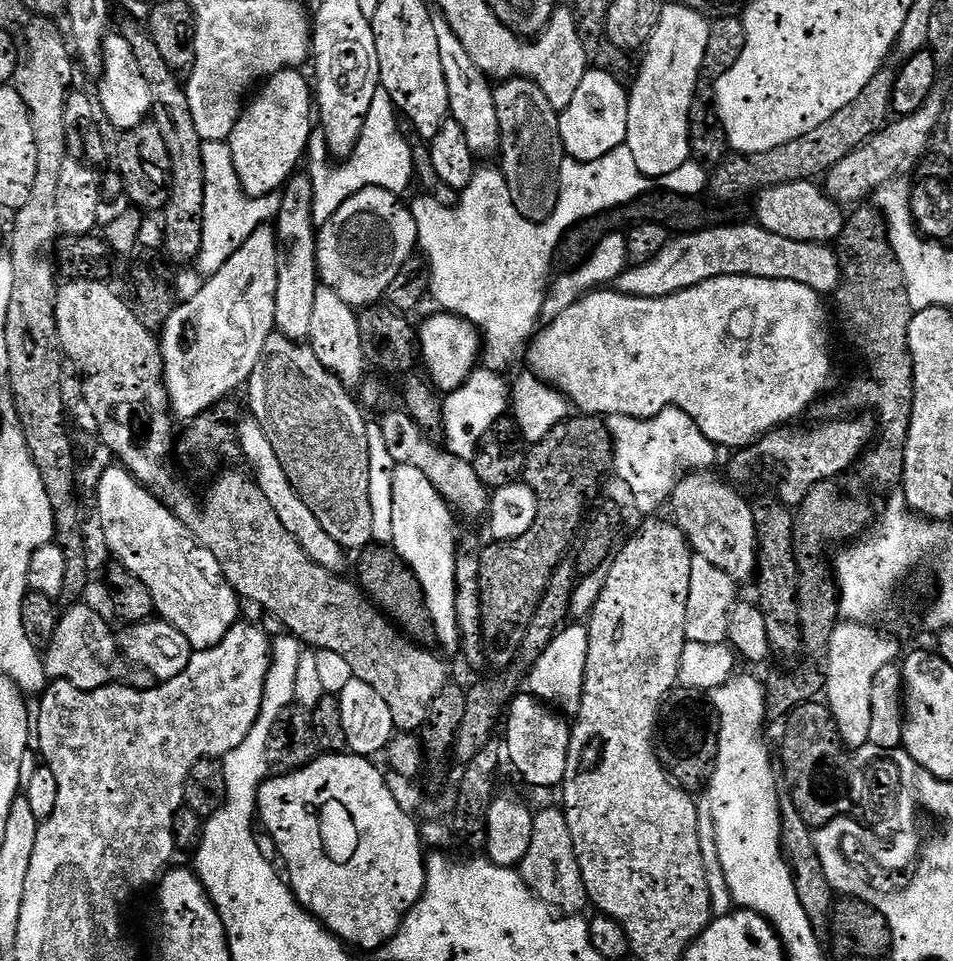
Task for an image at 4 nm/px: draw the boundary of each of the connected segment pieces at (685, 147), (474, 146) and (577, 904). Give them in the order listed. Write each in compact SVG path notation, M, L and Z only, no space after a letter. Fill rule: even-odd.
M682 2L667 4L659 9L660 21L648 40L648 53L640 68L640 77L630 88L628 98L627 155L636 171L645 178L668 176L690 158L688 107L708 56L708 42L714 36L708 29L709 17L705 13L695 12ZM640 128L652 129L643 132Z
M439 18L435 23L431 23L430 30L438 40L440 62L449 94L449 115L463 128L467 145L470 146L473 155L497 157L500 151L500 131L497 111L493 104L493 89L484 86L485 77L481 75L481 69L477 68L476 63L470 58L448 20Z
M556 806L556 808L546 808L540 813L537 811L533 815L531 844L518 865L518 872L521 872L526 881L531 882L533 893L543 903L558 904L564 899L572 907L569 909L576 912L583 911L582 908L589 905L581 871L572 864L575 863L575 860L573 839L570 837L569 827L564 821L563 809ZM562 885L564 885L567 894L565 894Z

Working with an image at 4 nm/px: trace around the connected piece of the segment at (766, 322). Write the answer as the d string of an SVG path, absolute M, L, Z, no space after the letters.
M719 276L703 280L693 288L658 298L638 298L615 290L604 291L608 290L589 291L568 309L562 310L562 314L547 321L543 325L545 328L539 329L540 337L532 344L532 364L540 371L539 379L551 385L563 399L565 396L574 407L581 408L592 416L632 416L636 420L647 421L649 418L659 417L656 415L663 408L677 408L688 415L685 417L696 425L696 429L710 443L721 449L739 450L756 443L767 432L799 421L796 419L827 390L828 383L832 380L832 356L828 353L828 336L824 333L824 312L816 301L819 300L818 293L808 284L757 276Z

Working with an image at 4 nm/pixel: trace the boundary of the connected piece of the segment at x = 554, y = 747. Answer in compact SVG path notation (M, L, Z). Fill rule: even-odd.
M518 694L511 697L506 708L508 721L504 724L504 752L518 775L536 788L552 788L564 779L565 745L556 737L556 720L534 696ZM556 784L556 785L555 785Z

